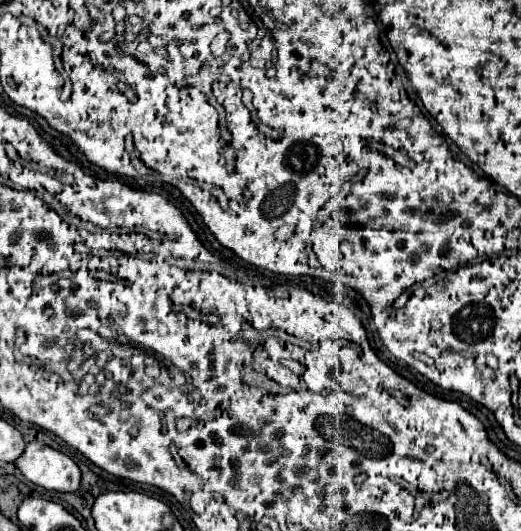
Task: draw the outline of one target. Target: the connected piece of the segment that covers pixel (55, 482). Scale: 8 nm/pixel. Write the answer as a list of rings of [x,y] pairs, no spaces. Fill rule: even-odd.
[[[30,441],[24,453],[16,459],[22,475],[50,491],[76,491],[80,487],[80,469],[64,453],[48,447],[42,441]]]

